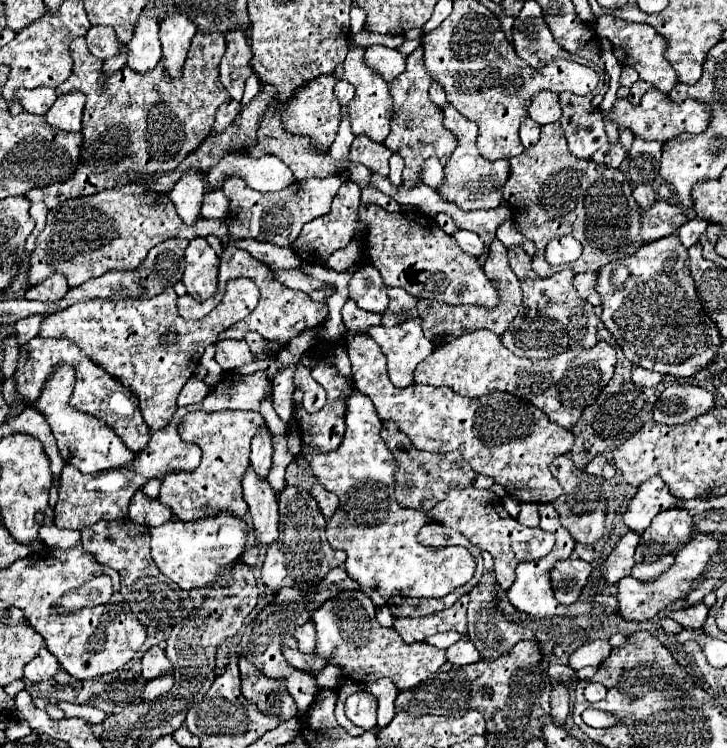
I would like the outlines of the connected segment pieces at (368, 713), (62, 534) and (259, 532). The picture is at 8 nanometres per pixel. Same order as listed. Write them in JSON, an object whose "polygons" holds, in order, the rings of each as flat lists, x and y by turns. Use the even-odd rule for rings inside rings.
{"polygons":[[[357,691,349,695,345,701,345,715,363,729,375,727,377,723,375,713,377,713,377,699,373,699,371,693,367,691]],[[53,523,51,525,41,525,41,533,39,537,49,545,49,547,73,547,79,545,81,541,81,533,79,531,71,531,71,529,59,529]],[[249,465,243,477,243,499,249,505,249,513,253,517,255,537,261,547,269,547,279,531,279,513,277,513,277,493,269,485,267,479,259,477,255,469]]]}

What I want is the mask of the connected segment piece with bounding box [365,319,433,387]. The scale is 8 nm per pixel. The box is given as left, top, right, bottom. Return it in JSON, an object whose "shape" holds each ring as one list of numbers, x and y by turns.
{"shape":[[409,319,397,327,369,327,365,331,385,353,391,383,409,387,415,367,433,353,431,341,421,331,421,319]]}

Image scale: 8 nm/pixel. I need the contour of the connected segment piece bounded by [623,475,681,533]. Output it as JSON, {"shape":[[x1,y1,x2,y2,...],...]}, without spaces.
{"shape":[[649,477,643,485,639,485,637,495,631,499,629,509,623,515,625,525,637,533,643,533,657,513,677,507,677,501,681,499,671,495,669,485,665,485,661,477]]}

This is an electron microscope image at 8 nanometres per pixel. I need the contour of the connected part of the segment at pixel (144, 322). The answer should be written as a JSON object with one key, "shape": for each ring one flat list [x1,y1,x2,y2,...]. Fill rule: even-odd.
{"shape":[[231,279,225,287,221,303,203,319,187,321,177,313,177,293,165,289,151,299,89,299,49,315,39,329,39,337,63,337,77,343,89,359,101,365,109,375,133,389,139,397,139,407,145,423,157,431,169,425,177,411,177,397,189,377,195,373,203,351,217,343,217,333,227,331,237,321,245,319,259,301,259,289,251,279],[165,331,179,335,173,347,159,343]]}

